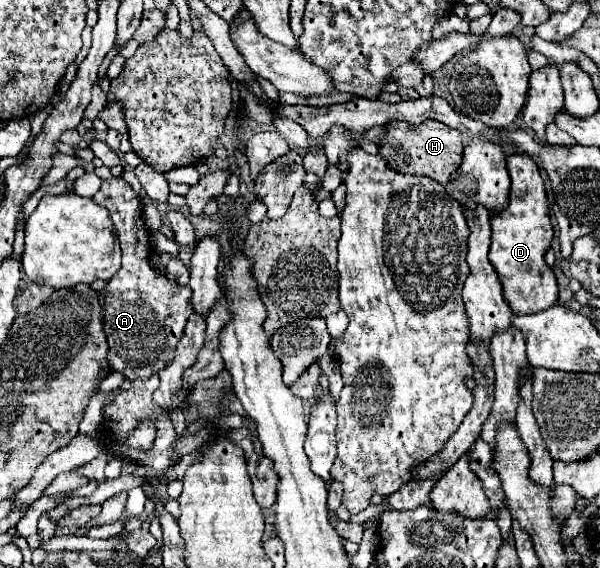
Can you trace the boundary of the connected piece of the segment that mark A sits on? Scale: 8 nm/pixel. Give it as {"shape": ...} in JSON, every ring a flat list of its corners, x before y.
{"shape":[[122,175,102,181,102,187,92,199,110,211,122,247,122,267,100,293,100,303,104,307,104,333,108,341,106,359,110,371,122,373,126,379,148,379,172,363,176,345,192,313,188,307,192,293,188,287,182,287,152,269,152,245,150,233,142,219,142,205]]}

